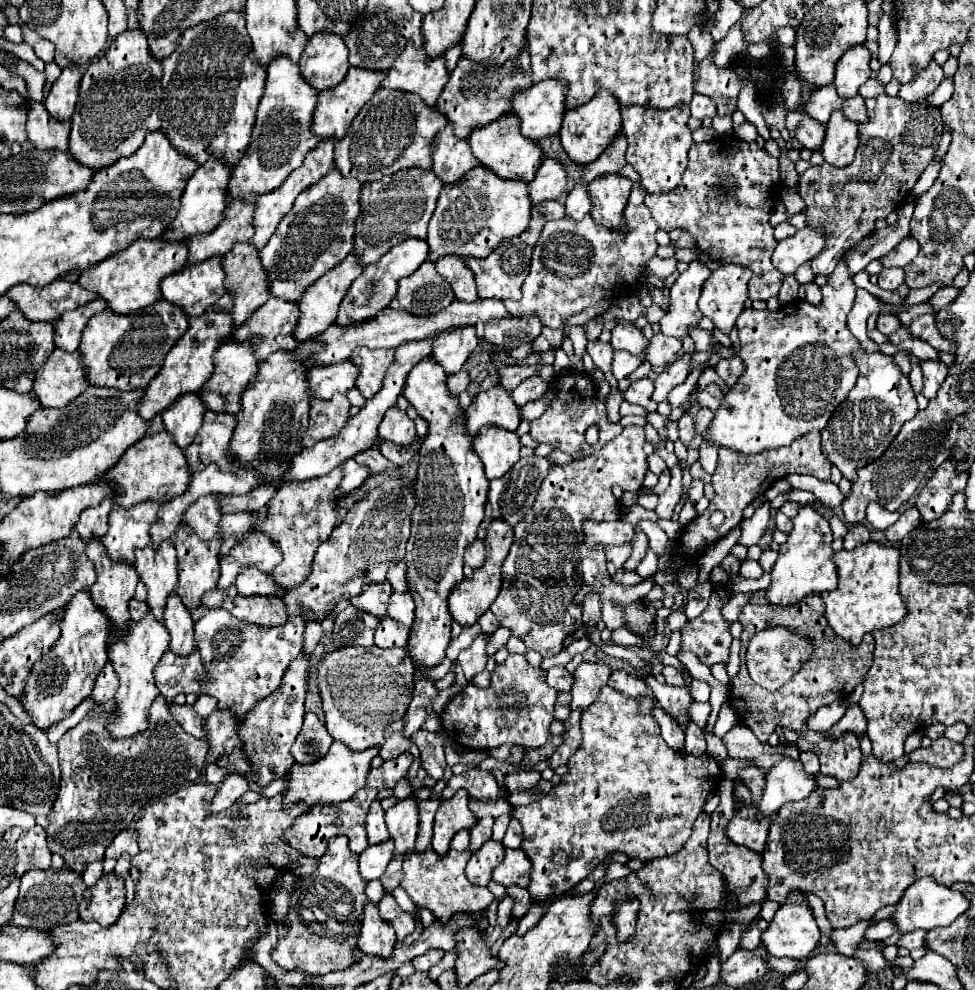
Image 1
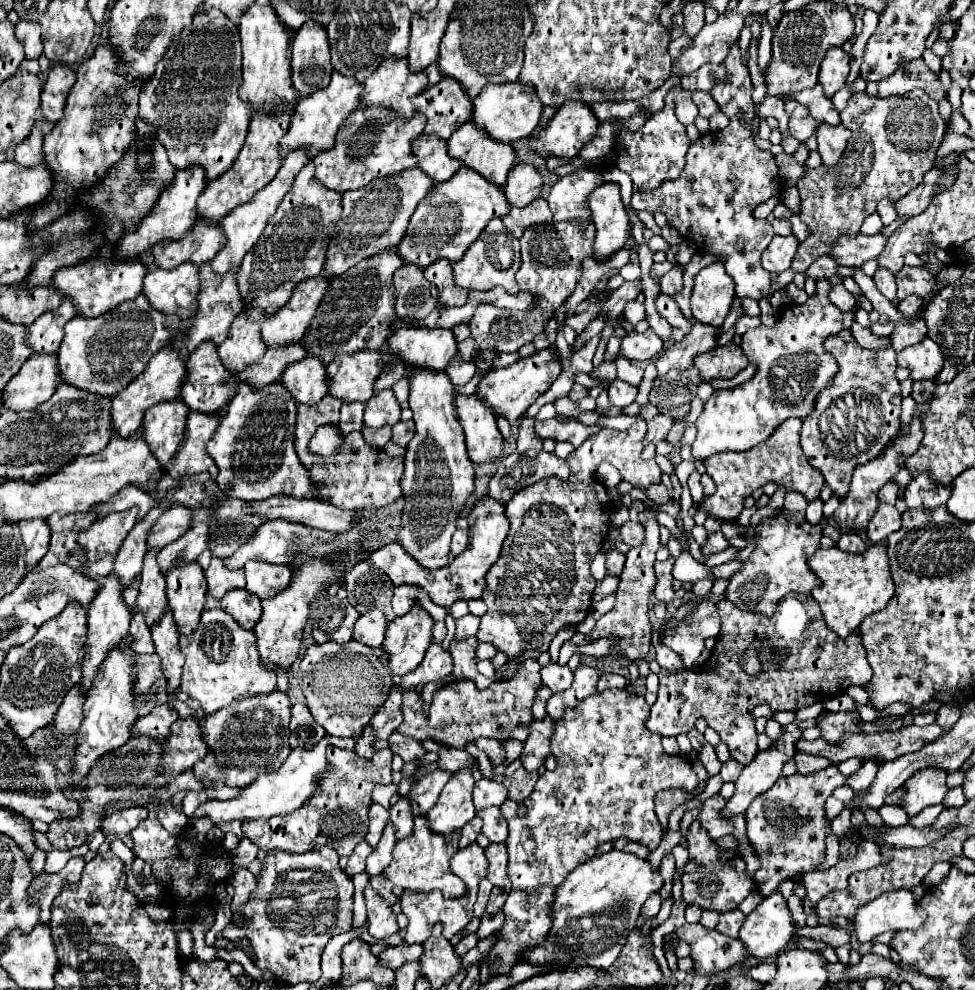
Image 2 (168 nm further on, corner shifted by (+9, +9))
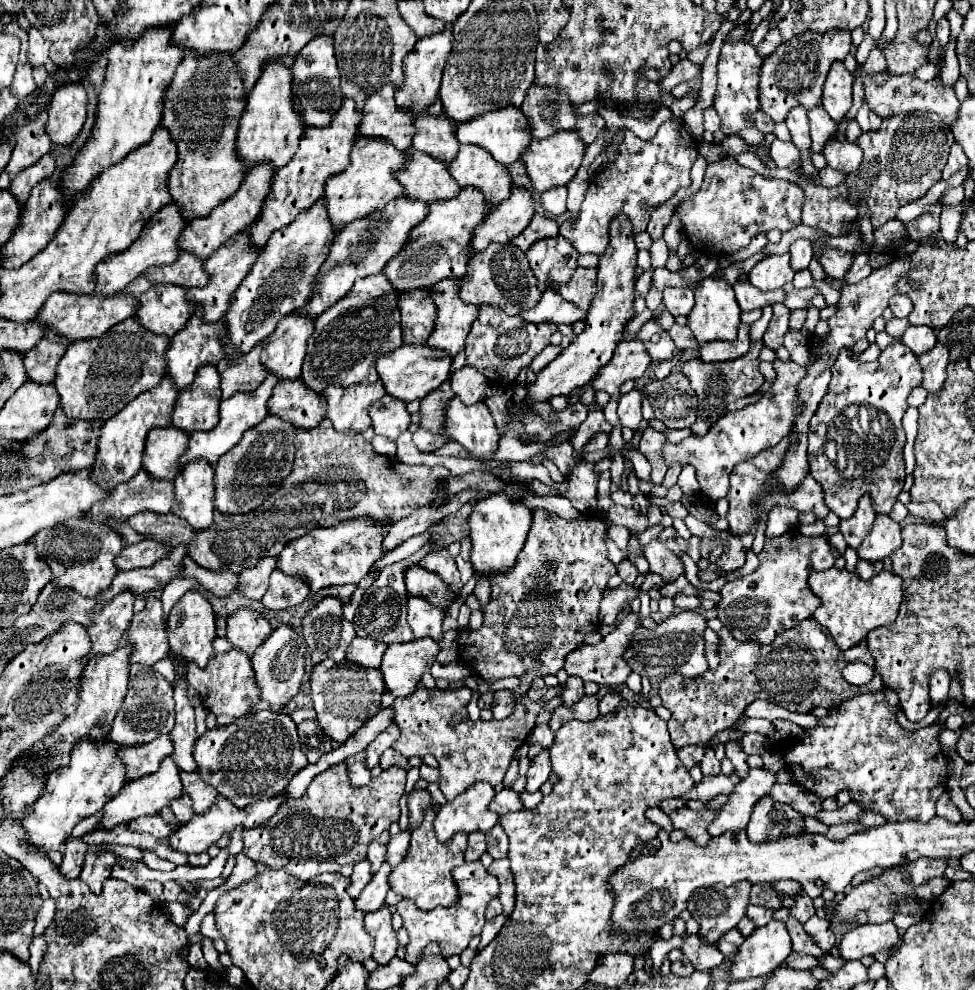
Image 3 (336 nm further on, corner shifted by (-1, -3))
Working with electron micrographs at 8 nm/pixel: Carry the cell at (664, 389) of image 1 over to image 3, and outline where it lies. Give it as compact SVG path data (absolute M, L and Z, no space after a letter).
M739 326L739 338L735 342L715 342L715 344L701 344L699 358L707 362L727 362L733 358L743 356L749 350L749 326Z

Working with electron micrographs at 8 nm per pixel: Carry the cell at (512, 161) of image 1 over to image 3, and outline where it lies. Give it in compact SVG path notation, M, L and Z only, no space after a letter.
M461 146L457 158L449 164L449 172L461 186L479 188L491 206L507 200L511 194L509 168L493 160L485 148Z

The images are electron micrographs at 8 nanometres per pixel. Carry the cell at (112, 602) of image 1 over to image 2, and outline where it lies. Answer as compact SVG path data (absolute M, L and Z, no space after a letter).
M109 574L109 578L101 578L97 580L101 584L101 590L97 592L97 596L93 598L89 610L87 610L87 618L89 618L89 632L87 632L87 642L85 642L85 656L87 660L81 662L81 670L83 670L83 678L81 678L81 694L85 694L91 684L93 678L101 666L101 662L107 658L109 650L121 646L121 642L125 640L125 636L129 634L129 622L131 622L131 614L129 608L123 602L123 592L119 586L119 580Z

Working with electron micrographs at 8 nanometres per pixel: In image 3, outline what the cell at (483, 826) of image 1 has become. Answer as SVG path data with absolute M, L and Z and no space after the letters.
M473 832L469 834L469 846L465 850L465 860L467 862L473 862L473 860L479 860L481 854L485 852L487 848L487 842L485 842L485 834L483 832Z

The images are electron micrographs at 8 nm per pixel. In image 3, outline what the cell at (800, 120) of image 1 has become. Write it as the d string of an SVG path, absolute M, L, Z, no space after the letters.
M793 108L787 118L785 124L791 132L791 140L793 144L801 150L801 152L809 152L811 150L811 138L809 138L809 120L807 120L807 110L805 108Z

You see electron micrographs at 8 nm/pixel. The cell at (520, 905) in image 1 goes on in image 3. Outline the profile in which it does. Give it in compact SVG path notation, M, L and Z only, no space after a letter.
M499 914L499 916L495 916L493 920L487 920L487 922L485 922L485 928L483 928L483 932L481 932L481 944L479 944L479 950L483 950L483 948L499 934L499 930L503 928L505 922L507 922L507 918L505 918L503 914Z

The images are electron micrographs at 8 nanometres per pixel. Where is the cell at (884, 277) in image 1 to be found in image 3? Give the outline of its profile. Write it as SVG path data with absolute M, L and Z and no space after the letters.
M895 294L895 296L891 298L891 302L889 302L889 308L893 310L893 314L895 314L897 318L905 318L905 316L909 316L913 304L911 304L911 298L909 298L909 296L905 296L905 294Z

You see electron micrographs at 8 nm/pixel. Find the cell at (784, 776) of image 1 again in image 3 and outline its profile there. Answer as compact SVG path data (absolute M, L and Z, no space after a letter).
M751 768L749 776L735 786L735 790L729 794L729 800L723 804L717 818L709 824L709 834L721 836L723 832L731 832L735 828L745 830L753 806L763 796L769 794L775 782L777 782L777 774L765 768Z

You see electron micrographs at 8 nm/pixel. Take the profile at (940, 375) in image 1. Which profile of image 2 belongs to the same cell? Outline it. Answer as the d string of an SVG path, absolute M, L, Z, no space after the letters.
M923 338L923 342L901 350L897 364L911 372L911 380L929 380L941 372L943 354L931 338Z

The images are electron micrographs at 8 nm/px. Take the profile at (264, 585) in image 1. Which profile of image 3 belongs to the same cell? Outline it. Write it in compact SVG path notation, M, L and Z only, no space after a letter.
M275 570L271 574L269 588L267 588L265 596L261 598L261 602L269 610L285 610L285 608L297 606L303 600L307 600L309 592L311 590L303 580L299 580L295 576L287 576L287 574Z

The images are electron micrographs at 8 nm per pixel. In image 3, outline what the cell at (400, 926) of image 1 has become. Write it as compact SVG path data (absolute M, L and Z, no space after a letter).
M383 904L379 910L365 914L365 930L373 936L373 958L379 964L387 964L397 954L397 932L391 926L391 912Z

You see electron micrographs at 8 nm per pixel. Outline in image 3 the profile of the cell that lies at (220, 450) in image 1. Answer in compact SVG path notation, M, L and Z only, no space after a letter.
M195 460L195 464L187 464L183 472L179 472L175 480L175 496L181 506L173 508L173 512L185 518L193 530L203 530L213 524L213 466L207 460Z

